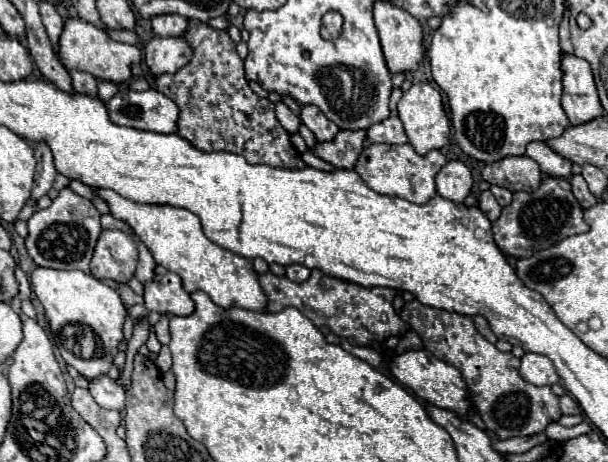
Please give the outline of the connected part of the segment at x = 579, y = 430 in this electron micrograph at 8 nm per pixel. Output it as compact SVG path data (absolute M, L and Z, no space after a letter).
M582 422L582 424L578 424L578 426L572 426L572 428L564 428L564 426L560 426L560 424L550 424L548 428L546 428L546 436L548 438L552 438L552 440L556 440L556 442L566 442L566 440L572 440L572 438L578 438L578 436L582 436L582 434L588 434L592 428L588 426L588 422Z

